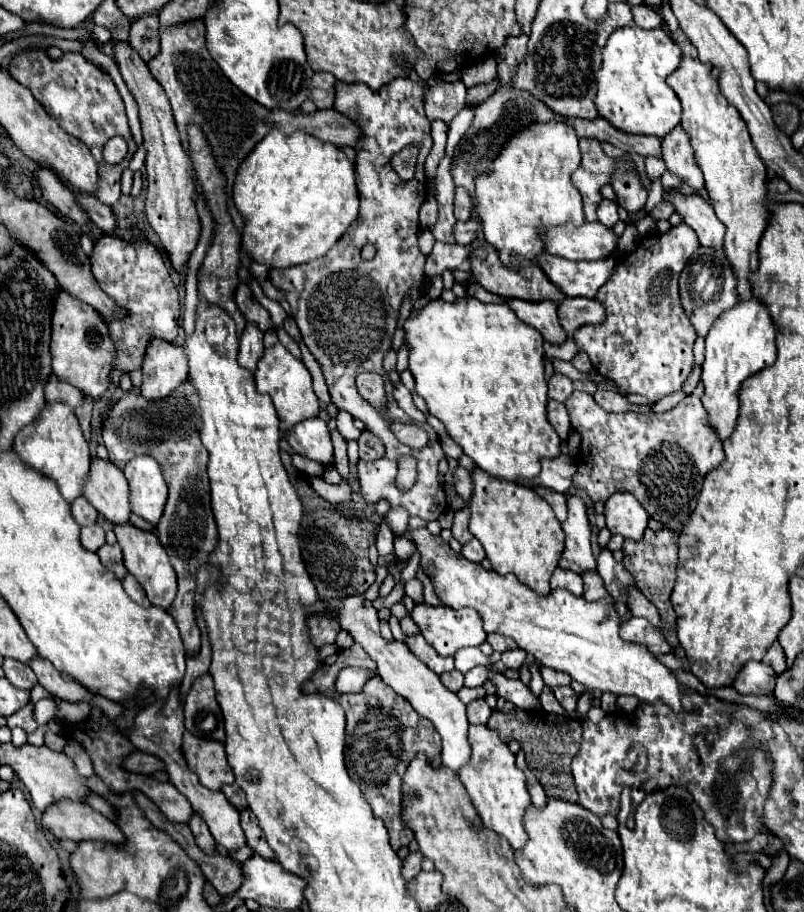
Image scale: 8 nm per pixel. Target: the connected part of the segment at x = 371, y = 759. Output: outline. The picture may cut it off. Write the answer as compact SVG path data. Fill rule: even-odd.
M380 676L368 680L362 692L346 694L342 698L346 710L350 706L356 710L346 712L346 744L350 760L348 774L362 788L362 794L372 806L374 814L384 820L392 848L400 850L402 846L408 846L408 842L414 838L412 830L406 826L406 822L402 822L402 778L408 770L410 760L416 758L416 754L422 752L428 756L428 760L440 754L440 734L436 734L432 722L422 718L410 706L410 702L396 694L390 686L386 686Z

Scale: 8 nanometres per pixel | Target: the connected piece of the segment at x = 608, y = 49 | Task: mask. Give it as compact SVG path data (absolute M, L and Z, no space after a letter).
M636 24L616 28L602 50L598 96L594 100L598 114L618 130L664 138L678 126L682 116L680 100L666 84L666 78L680 66L680 60L680 46L662 28L644 30Z

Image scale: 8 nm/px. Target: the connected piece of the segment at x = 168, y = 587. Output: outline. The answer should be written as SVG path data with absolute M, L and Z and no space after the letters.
M124 524L124 526L114 526L114 532L116 532L116 538L118 538L118 544L122 546L122 552L124 552L124 566L128 568L128 572L132 576L136 576L136 580L140 582L140 586L146 590L146 596L148 600L154 604L154 606L160 606L164 610L170 608L170 604L174 602L174 596L176 596L176 572L174 568L170 566L170 560L168 560L168 554L166 550L162 548L162 544L158 542L156 534L152 532L144 532L132 524Z

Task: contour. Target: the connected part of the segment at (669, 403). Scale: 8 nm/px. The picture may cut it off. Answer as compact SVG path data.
M683 390L674 392L674 394L671 394L670 396L667 396L656 404L652 405L652 411L654 413L669 411L670 409L674 408L675 405L680 403L685 398L685 396L686 394Z

